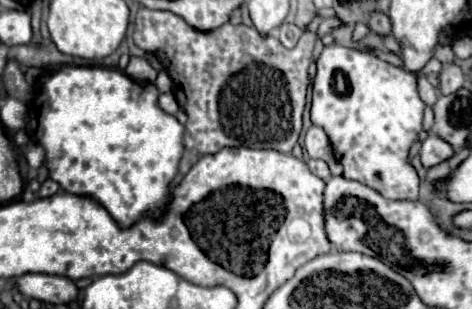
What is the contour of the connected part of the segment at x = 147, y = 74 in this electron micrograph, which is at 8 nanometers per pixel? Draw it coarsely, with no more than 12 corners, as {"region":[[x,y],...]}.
{"region":[[130,57],[124,73],[154,83],[156,69],[142,57]]}

